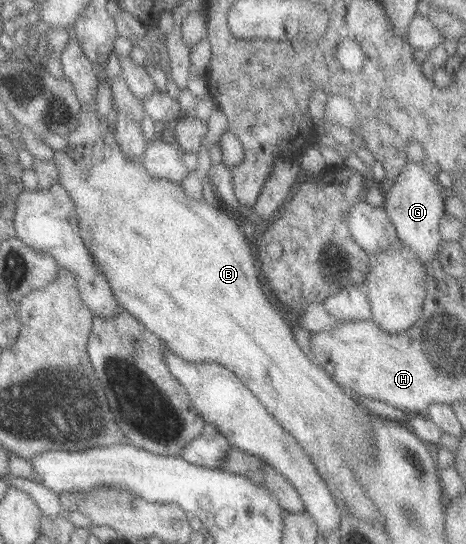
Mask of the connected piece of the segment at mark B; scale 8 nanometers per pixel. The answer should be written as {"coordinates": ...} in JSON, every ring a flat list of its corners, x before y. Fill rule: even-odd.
{"coordinates":[[71,35,58,57,62,77,71,83,82,107,75,131,64,136,67,150,54,151,51,164,57,170,57,184,73,203,84,246,93,263,100,267,118,308,159,338,173,355,191,363,216,363,231,371,281,429,299,444,333,499,341,500,352,516,382,527,382,517,356,483,351,466,344,461,345,454,351,454,359,463,372,460,367,412,356,401,351,401,348,392,337,387,319,365,312,364,293,341,289,325,269,303,259,285,261,280,257,281,256,259,247,245,243,225,237,225,241,222,233,219,232,214,221,206,206,204,202,198,194,200,187,197,180,184,147,176,141,161,127,160,115,143,114,135,107,130,106,120,100,123,97,111,94,111,94,97,99,83,90,61]]}

